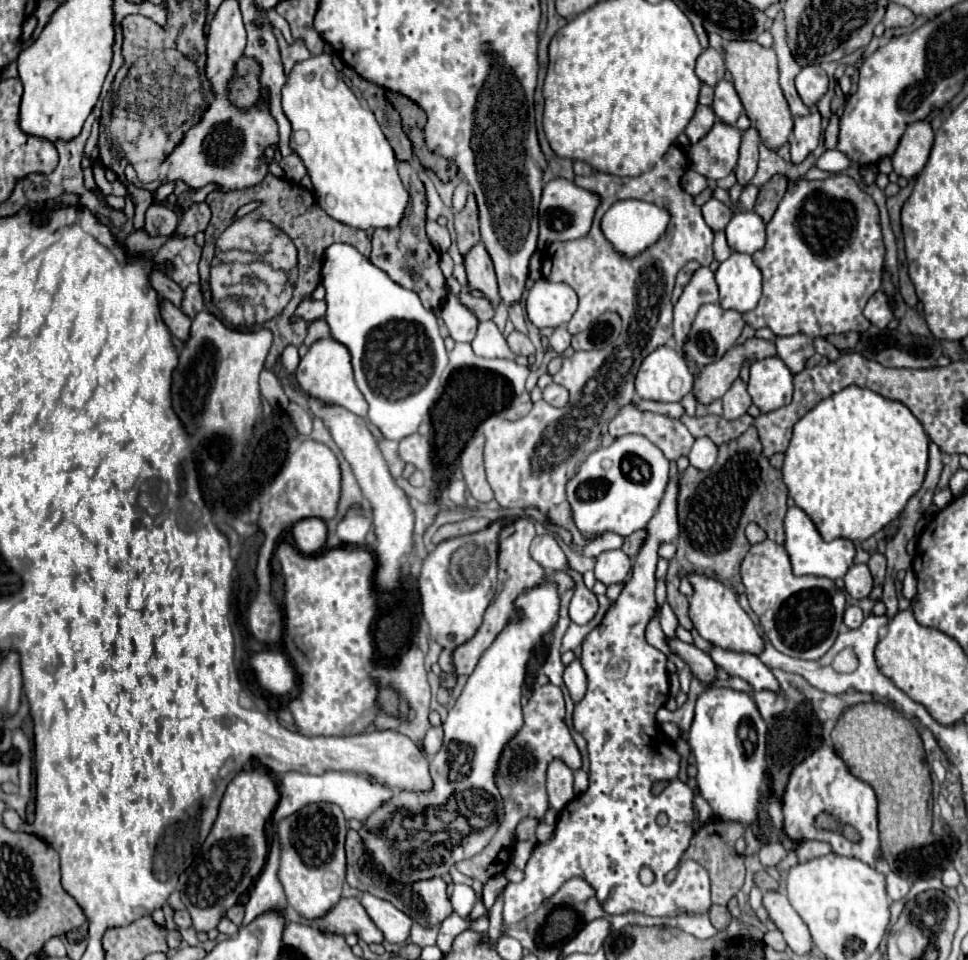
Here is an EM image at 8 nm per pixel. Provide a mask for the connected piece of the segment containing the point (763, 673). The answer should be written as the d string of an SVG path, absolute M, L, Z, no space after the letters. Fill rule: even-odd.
M713 648L711 654L713 662L723 668L725 672L729 672L731 676L739 676L743 680L747 680L753 688L759 690L769 690L775 694L783 694L777 678L773 676L773 672L753 654L737 654L737 652L727 652L723 648Z

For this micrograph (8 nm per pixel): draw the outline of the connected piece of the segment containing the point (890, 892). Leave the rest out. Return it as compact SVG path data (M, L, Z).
M889 872L889 874L887 874L887 896L895 902L895 900L905 898L907 892L909 892L909 884L907 884L907 880L903 880L901 876Z

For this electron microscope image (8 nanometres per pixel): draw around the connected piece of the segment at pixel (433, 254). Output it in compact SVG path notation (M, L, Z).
M397 162L397 168L399 168L399 174L401 174L401 180L405 184L405 188L409 190L409 210L403 218L403 222L395 228L395 230L375 230L373 232L373 250L371 250L371 256L369 260L381 268L383 272L387 272L387 276L417 292L417 296L421 298L423 306L427 310L439 310L439 306L445 302L447 298L447 284L445 284L445 278L441 274L441 268L439 268L439 252L431 246L427 234L425 234L425 210L427 210L427 200L425 200L425 184L419 180L417 172L413 170L411 162Z

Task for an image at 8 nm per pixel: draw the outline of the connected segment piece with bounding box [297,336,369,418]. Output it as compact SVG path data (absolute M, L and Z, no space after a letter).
M319 338L317 342L311 344L309 352L301 358L299 368L297 368L297 382L301 386L301 390L305 390L307 394L329 402L329 404L339 404L343 408L347 408L349 412L357 414L357 416L367 416L367 402L363 398L363 394L359 392L355 378L353 378L353 366L351 366L351 358L349 358L349 350L345 350L345 346L341 346L341 342L333 342L333 338Z

